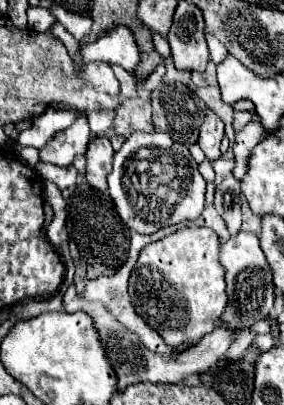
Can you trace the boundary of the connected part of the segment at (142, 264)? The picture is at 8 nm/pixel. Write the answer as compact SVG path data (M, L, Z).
M184 227L176 233L150 243L142 249L134 275L130 275L130 299L136 309L136 313L152 327L156 329L164 341L170 347L182 347L182 345L194 345L200 337L214 331L220 325L220 315L226 307L226 281L224 281L224 269L218 261L218 235L208 227Z

